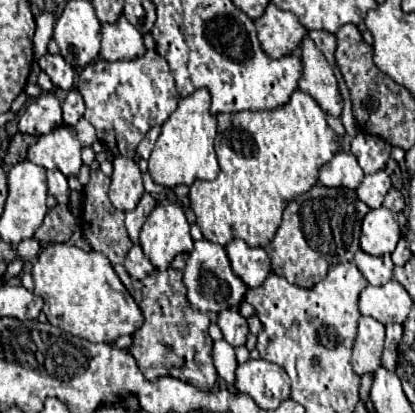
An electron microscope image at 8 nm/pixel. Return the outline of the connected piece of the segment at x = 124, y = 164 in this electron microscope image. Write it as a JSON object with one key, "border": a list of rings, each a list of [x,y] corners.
{"border":[[[116,157],[112,185],[110,185],[112,205],[120,211],[130,211],[134,209],[134,205],[138,205],[142,193],[144,187],[142,187],[142,173],[138,169],[138,163],[128,157]]]}

